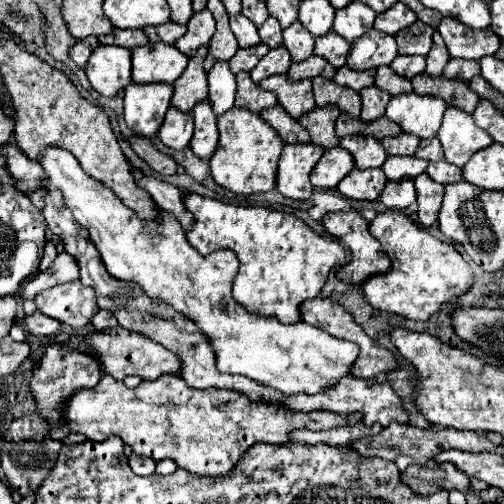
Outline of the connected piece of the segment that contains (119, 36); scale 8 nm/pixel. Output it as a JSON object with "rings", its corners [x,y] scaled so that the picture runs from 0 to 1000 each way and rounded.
{"rings":[[[226,56],[222,67],[198,71],[194,79],[198,79],[198,87],[230,87],[230,91],[242,91],[254,99],[274,95],[294,83],[294,75],[282,60],[234,60],[234,56]]]}

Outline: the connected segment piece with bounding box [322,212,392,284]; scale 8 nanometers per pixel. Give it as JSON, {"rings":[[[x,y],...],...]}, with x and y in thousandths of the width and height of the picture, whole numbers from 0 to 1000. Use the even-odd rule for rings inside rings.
{"rings":[[[655,421],[655,425],[643,429],[639,444],[663,472],[671,472],[694,496],[694,520],[683,532],[671,536],[671,544],[667,544],[671,556],[690,560],[690,563],[722,563],[734,548],[762,544],[762,540],[770,540],[778,532],[774,512],[766,508],[758,488],[750,484],[750,476],[734,464],[730,437],[714,421],[671,421],[671,425]]]}

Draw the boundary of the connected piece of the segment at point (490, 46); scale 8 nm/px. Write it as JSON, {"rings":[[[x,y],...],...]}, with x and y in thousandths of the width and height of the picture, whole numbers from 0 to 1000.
{"rings":[[[881,36],[869,52],[869,63],[881,75],[897,115],[952,119],[960,111],[984,107],[992,95],[992,75],[972,56],[937,60],[901,36]]]}

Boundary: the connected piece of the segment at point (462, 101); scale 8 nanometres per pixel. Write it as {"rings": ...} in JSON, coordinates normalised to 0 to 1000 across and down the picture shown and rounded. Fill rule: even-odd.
{"rings":[[[829,147],[817,155],[817,171],[825,187],[873,190],[889,210],[913,214],[925,226],[937,226],[944,206],[952,202],[948,187],[940,187],[925,163],[917,159],[889,159],[881,151],[857,155],[849,147]]]}

